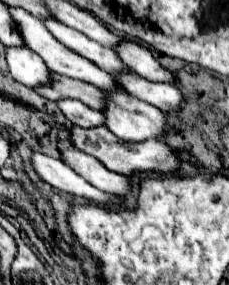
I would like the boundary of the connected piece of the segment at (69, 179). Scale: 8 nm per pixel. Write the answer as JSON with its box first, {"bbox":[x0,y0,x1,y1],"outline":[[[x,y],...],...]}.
{"bbox":[31,153,119,205],"outline":[[[31,153],[31,165],[33,165],[35,173],[45,183],[49,183],[51,187],[55,187],[59,191],[85,197],[85,199],[89,199],[93,203],[99,203],[99,205],[107,205],[107,203],[115,205],[115,203],[119,203],[117,195],[109,195],[105,191],[95,189],[83,177],[79,177],[73,169],[63,165],[59,159],[51,159],[51,157],[43,155],[43,153]]]}

